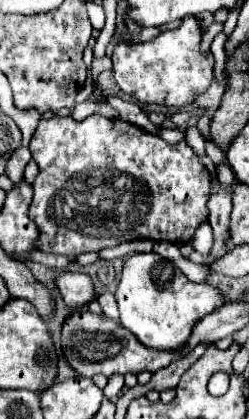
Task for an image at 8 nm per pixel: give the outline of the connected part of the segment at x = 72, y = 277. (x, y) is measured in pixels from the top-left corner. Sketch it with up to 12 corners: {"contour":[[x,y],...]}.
{"contour":[[64,274],[58,290],[68,306],[82,306],[94,296],[86,274]]}

